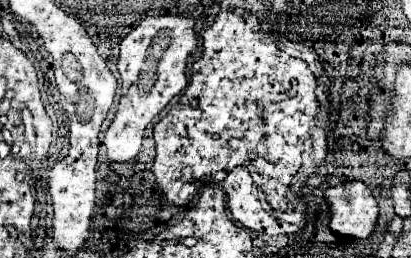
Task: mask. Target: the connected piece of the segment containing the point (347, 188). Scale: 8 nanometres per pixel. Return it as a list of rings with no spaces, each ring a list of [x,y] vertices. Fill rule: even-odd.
[[[343,182],[325,192],[331,206],[331,230],[341,236],[369,238],[375,232],[379,206],[363,182]]]

